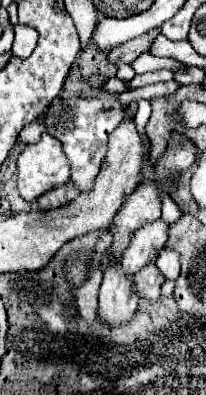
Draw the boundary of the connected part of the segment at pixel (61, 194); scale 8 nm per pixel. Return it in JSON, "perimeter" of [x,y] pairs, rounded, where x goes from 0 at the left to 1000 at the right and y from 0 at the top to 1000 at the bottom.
{"perimeter":[[[335,458],[335,463],[296,468],[296,473],[267,473],[267,478],[248,478],[238,489],[199,494],[199,499],[170,509],[170,524],[180,524],[189,534],[248,534],[257,524],[316,524],[316,519],[335,519],[374,494],[383,494],[383,489],[374,489],[374,473]]]}

